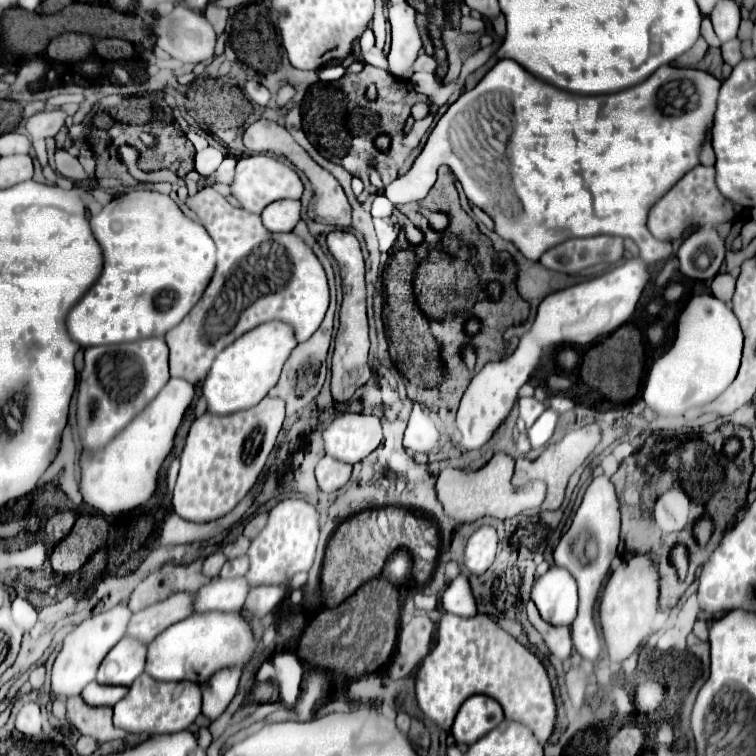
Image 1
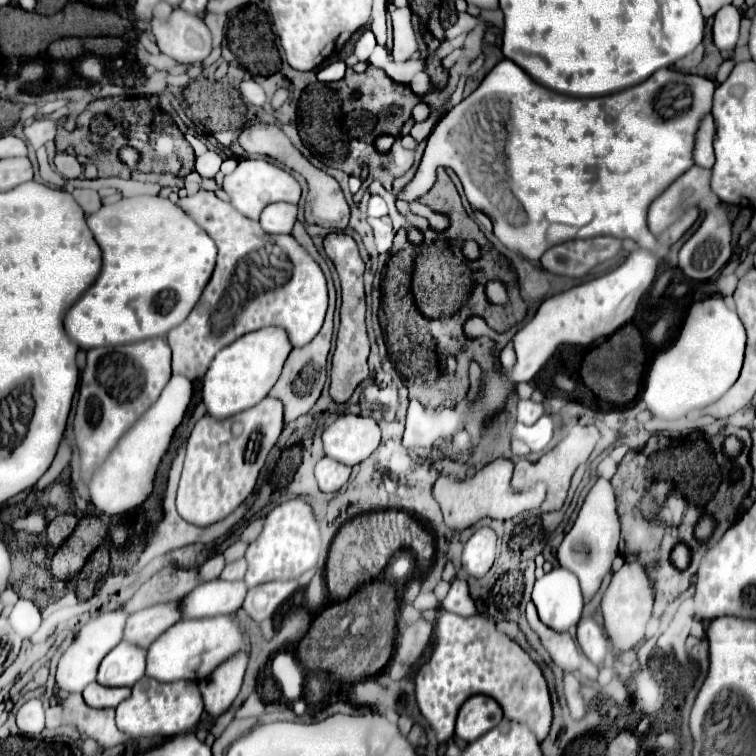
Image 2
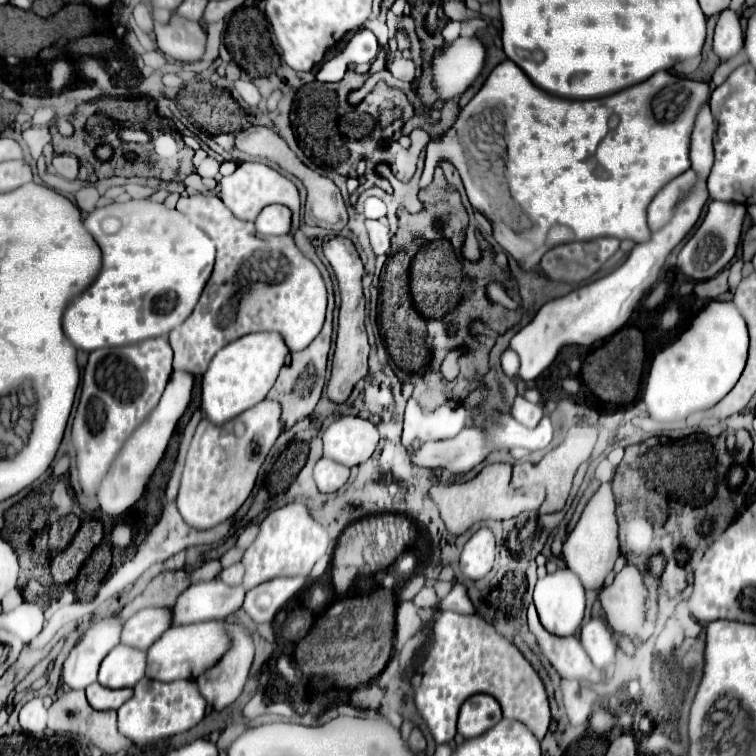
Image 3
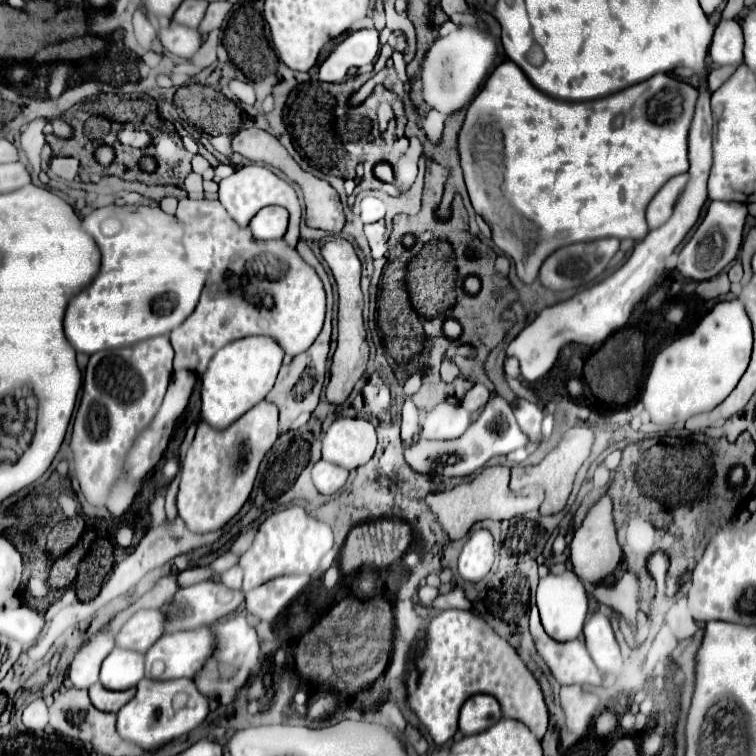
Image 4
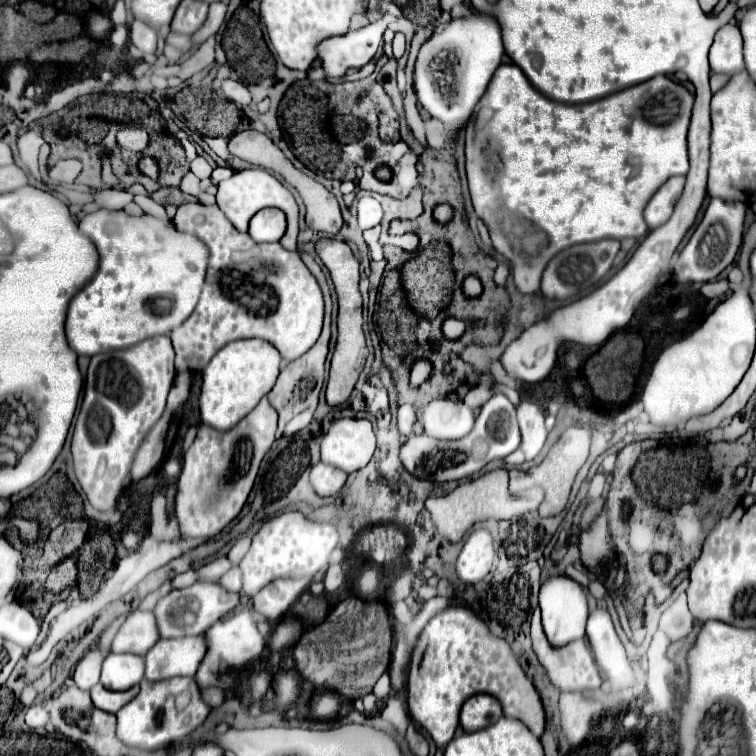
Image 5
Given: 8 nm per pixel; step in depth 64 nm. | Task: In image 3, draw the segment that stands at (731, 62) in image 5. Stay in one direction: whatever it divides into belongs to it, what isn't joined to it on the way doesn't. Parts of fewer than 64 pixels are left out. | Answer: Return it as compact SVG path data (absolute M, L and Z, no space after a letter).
M726 8L720 12L720 18L714 28L714 52L720 56L720 60L728 60L744 46L742 26L740 18L734 10Z

